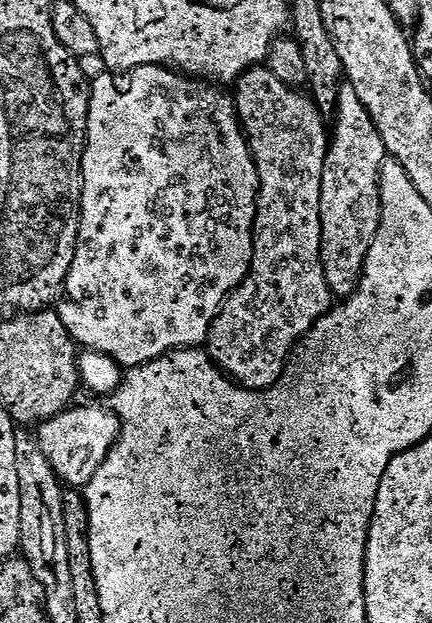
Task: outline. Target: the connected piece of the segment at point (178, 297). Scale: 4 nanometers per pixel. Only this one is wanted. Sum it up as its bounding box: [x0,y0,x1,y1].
[57,66,259,368]

